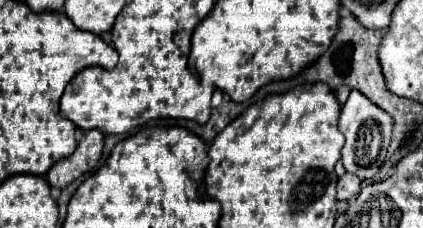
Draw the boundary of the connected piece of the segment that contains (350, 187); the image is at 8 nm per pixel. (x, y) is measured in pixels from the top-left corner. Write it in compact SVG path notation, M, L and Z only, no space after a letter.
M346 173L338 179L338 201L348 201L350 197L354 197L362 187L362 181L352 175L352 173Z

